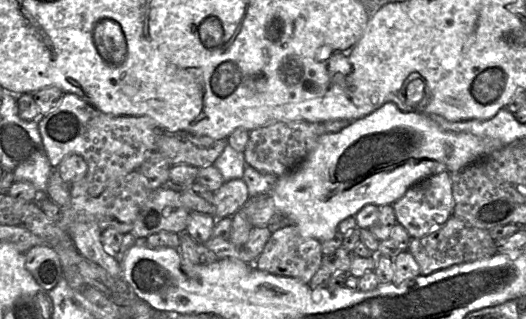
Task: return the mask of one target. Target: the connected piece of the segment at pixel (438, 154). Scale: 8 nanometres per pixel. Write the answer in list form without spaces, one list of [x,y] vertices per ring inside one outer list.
[[[387,102],[369,115],[355,121],[351,121],[343,130],[337,133],[323,134],[319,138],[316,147],[299,166],[276,178],[273,187],[270,189],[268,194],[272,198],[275,206],[286,216],[288,224],[294,225],[302,236],[314,238],[320,242],[323,242],[333,238],[337,232],[338,225],[343,220],[349,217],[354,217],[364,206],[368,204],[373,204],[378,207],[393,205],[406,193],[410,187],[419,181],[438,173],[447,172],[451,174],[459,171],[460,169],[502,149],[504,146],[505,145],[497,139],[480,137],[469,132],[450,132],[443,130],[427,115],[413,112],[402,112],[395,104]]]

